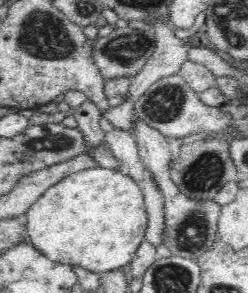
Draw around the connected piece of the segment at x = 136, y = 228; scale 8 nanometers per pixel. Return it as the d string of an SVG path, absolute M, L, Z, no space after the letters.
M82 168L48 186L22 217L27 242L51 262L78 266L96 275L123 270L133 260L147 227L138 184L120 171Z

